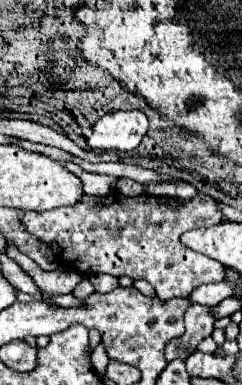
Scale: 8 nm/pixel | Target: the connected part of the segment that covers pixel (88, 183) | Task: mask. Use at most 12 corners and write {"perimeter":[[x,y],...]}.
{"perimeter":[[73,162],[69,172],[79,176],[85,194],[109,194],[115,178],[85,172]]}

